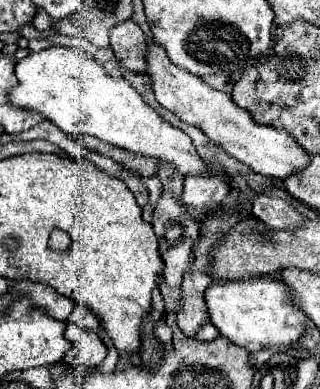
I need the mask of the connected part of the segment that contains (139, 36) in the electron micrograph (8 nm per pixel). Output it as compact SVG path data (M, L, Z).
M126 20L122 24L116 24L110 32L110 46L116 58L130 72L146 72L146 36L136 22Z

